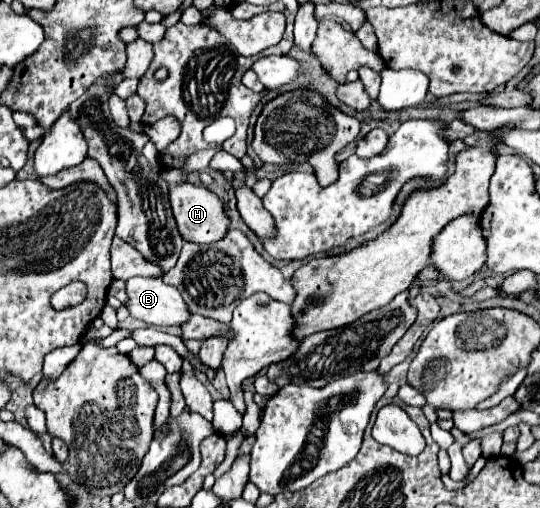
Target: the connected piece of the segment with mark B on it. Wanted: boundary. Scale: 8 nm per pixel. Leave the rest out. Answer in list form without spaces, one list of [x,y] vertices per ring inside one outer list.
[[[135,276],[133,280],[125,282],[125,294],[127,294],[125,308],[131,312],[133,318],[143,320],[147,324],[181,326],[189,318],[189,310],[183,302],[179,290],[165,284],[161,278],[139,278],[139,276]]]

